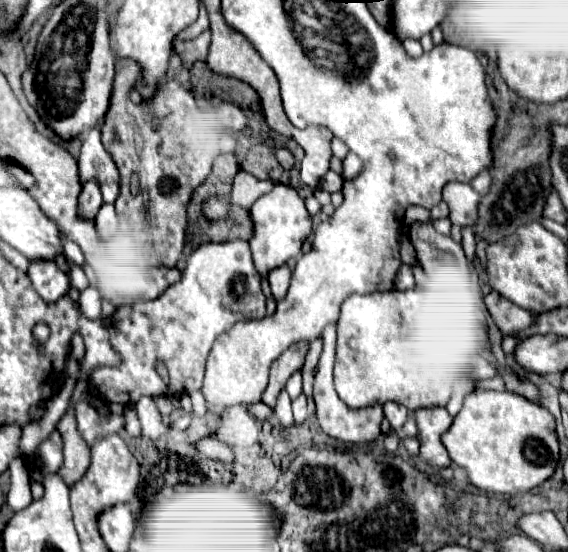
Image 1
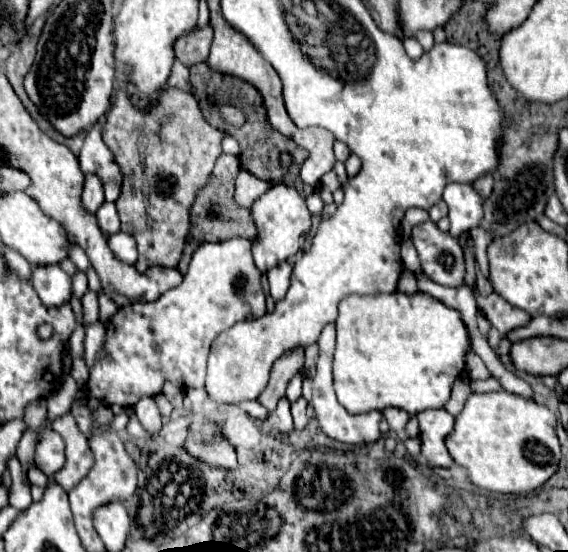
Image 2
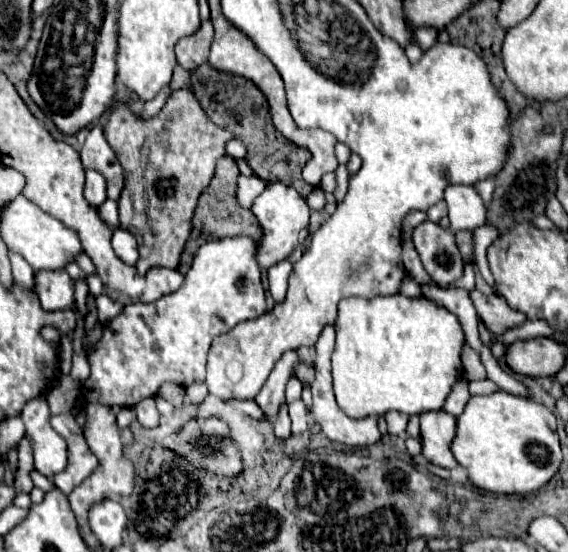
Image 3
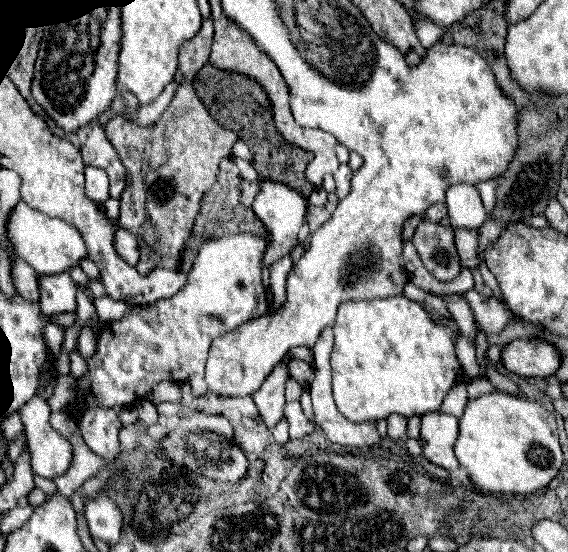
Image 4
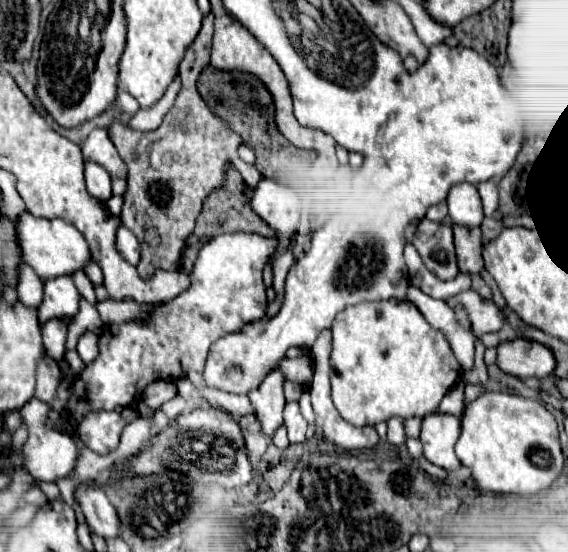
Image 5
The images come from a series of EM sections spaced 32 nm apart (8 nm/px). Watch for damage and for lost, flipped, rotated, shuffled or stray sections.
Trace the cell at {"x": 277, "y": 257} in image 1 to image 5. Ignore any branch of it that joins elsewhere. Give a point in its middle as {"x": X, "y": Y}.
{"x": 280, "y": 206}

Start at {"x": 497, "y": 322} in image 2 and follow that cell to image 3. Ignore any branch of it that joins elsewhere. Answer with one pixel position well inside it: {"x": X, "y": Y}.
{"x": 495, "y": 312}

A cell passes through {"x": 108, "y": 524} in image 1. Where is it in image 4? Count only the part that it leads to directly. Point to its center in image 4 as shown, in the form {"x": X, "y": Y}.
{"x": 106, "y": 522}

